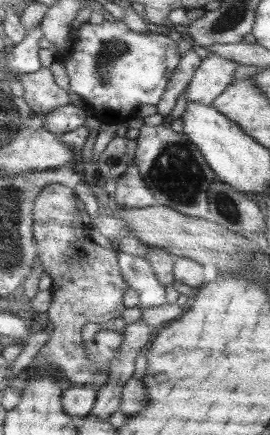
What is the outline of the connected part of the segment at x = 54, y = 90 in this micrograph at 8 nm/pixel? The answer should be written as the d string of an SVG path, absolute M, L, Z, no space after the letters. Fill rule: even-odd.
M42 66L34 73L18 75L16 79L24 88L23 99L40 118L53 109L70 104L68 91L57 85L49 67Z

